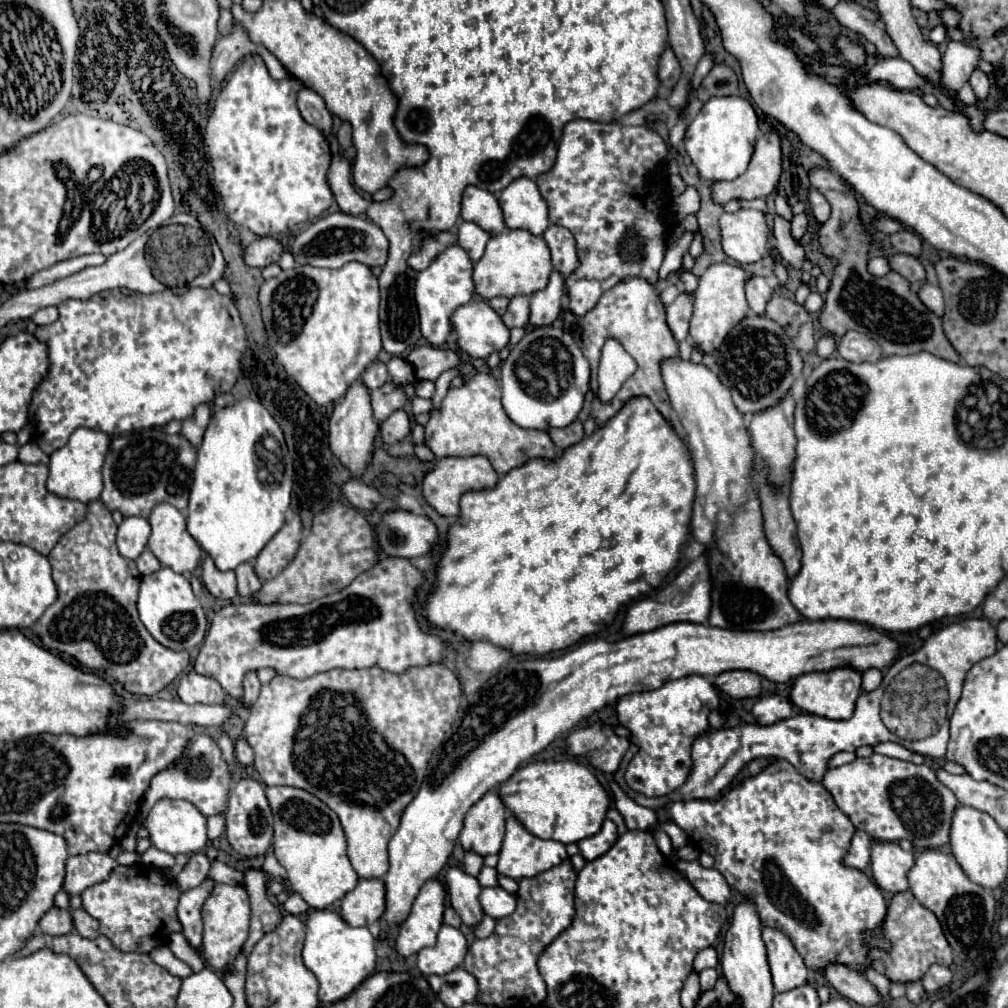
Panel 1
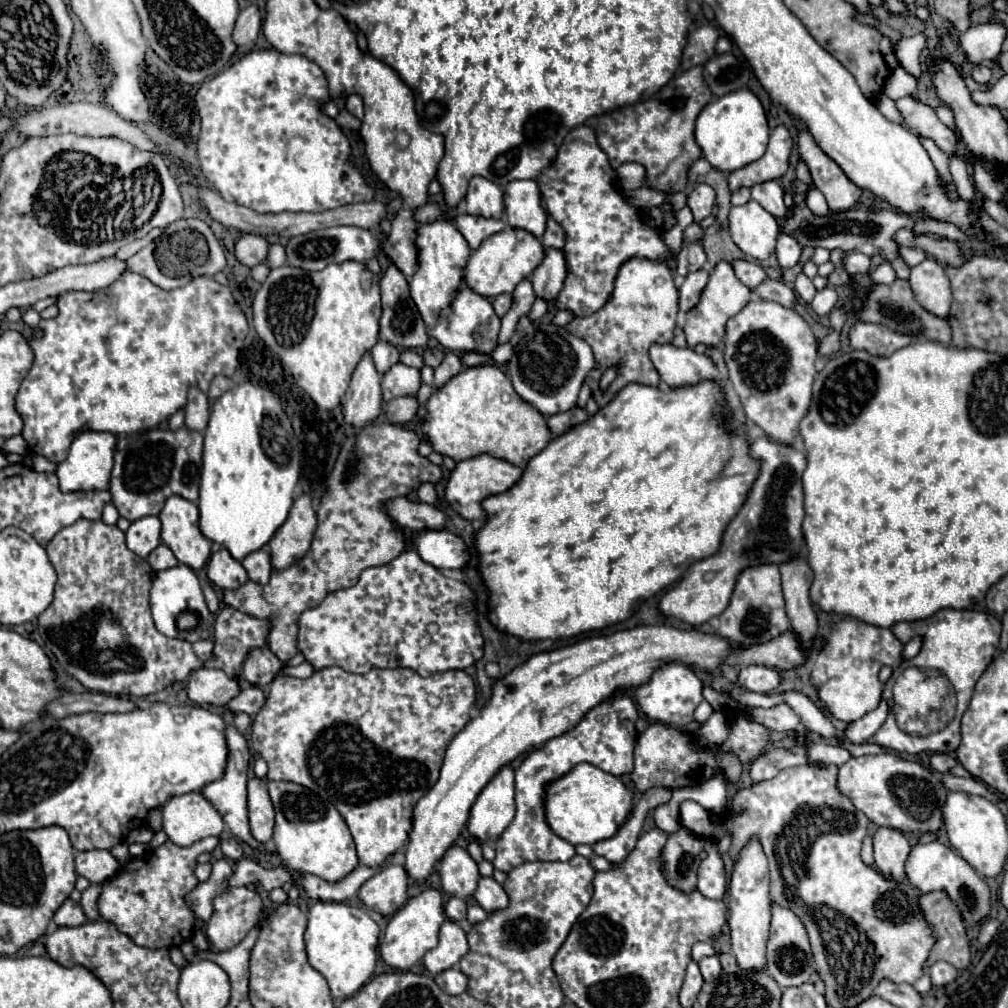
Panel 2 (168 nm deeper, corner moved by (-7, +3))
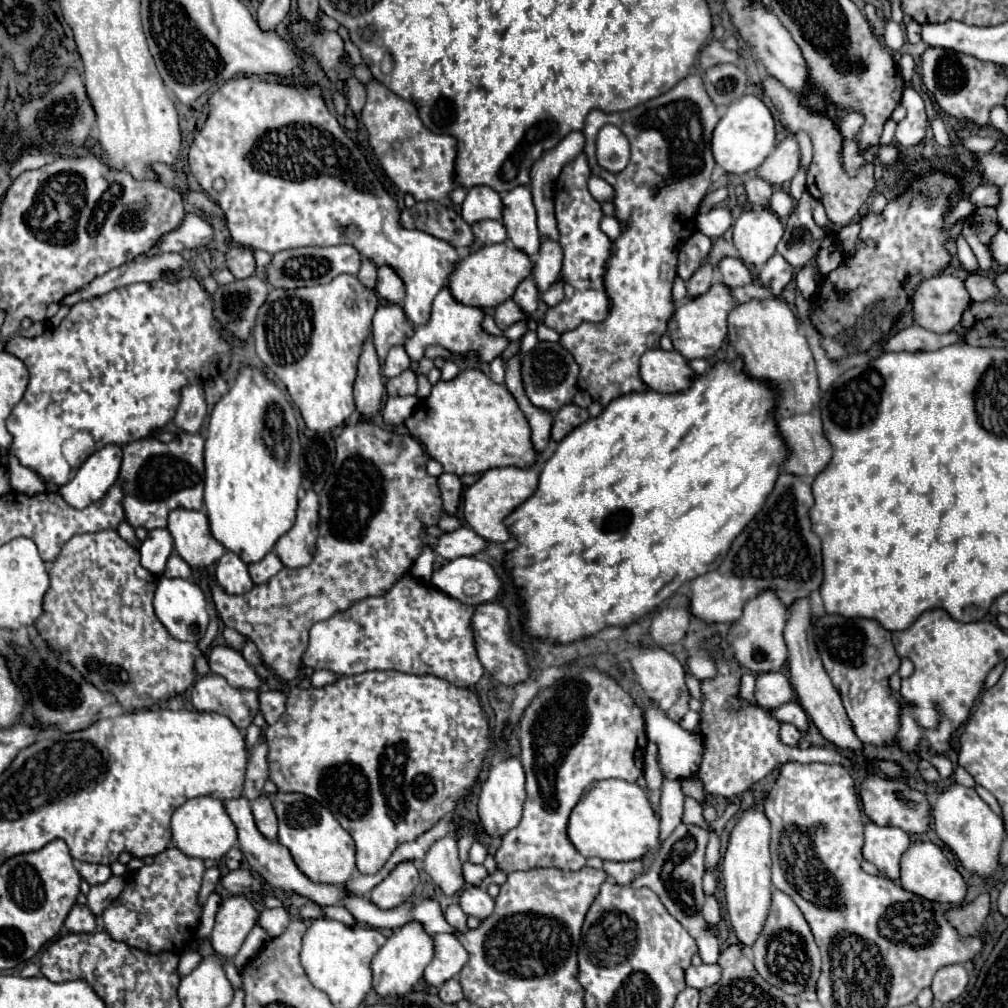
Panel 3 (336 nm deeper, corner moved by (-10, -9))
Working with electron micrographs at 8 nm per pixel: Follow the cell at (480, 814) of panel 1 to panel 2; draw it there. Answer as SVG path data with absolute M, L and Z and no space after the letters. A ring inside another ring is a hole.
M503 767L479 793L467 821L469 833L479 843L493 843L499 839L515 815L515 779L513 769Z

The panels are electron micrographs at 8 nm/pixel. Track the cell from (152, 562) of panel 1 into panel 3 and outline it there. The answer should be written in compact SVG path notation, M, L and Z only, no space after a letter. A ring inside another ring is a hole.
M174 551L168 559L168 565L164 569L166 577L180 577L180 579L188 579L192 575L190 565L186 565L186 561L182 561L182 557L178 557L178 553Z

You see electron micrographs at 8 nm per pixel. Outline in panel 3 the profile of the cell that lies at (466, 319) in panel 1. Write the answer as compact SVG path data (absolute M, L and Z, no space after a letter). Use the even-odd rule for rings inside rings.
M442 289L432 303L432 311L430 311L430 321L426 325L412 325L414 333L404 341L404 349L410 355L412 361L420 361L422 359L422 349L430 347L430 345L440 345L444 349L450 349L452 353L466 353L466 351L480 351L482 361L492 361L494 357L498 357L506 347L508 347L508 339L504 337L494 337L482 331L482 319L484 319L484 311L482 309L474 309L468 305L462 305L458 301L454 301L454 297L450 297L450 289Z

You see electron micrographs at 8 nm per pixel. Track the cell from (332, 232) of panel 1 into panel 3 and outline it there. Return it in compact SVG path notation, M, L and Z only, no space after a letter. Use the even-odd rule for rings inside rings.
M336 245L336 247L300 247L286 249L272 255L270 265L266 267L266 283L276 289L296 289L296 287L312 287L330 283L334 277L342 273L356 275L360 269L360 255L352 245Z

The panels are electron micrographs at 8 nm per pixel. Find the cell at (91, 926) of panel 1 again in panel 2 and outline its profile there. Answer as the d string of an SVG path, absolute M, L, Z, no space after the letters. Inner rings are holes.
M91 885L87 891L83 891L81 907L83 907L83 913L87 915L89 921L99 921L99 911L97 911L97 897L99 897L99 891L101 891L99 885Z

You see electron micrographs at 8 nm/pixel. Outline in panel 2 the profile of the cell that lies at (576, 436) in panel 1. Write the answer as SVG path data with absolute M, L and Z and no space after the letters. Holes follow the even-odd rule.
M573 407L573 409L565 411L565 413L557 413L557 415L549 417L549 419L547 419L547 425L549 425L551 433L555 433L555 435L563 435L563 433L567 433L569 429L573 429L573 427L585 423L587 419L589 419L589 417L587 417L585 409L581 409L581 407Z

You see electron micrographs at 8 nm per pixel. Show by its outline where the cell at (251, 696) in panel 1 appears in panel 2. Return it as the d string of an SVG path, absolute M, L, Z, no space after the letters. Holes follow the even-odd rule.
M263 647L263 649L253 649L249 653L249 657L245 659L243 665L243 677L251 683L257 685L261 689L265 689L277 675L277 671L283 667L283 663L275 657L275 653L271 653L271 649Z

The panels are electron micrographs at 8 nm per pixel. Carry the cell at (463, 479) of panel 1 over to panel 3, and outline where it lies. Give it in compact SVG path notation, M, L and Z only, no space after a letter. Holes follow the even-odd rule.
M502 467L490 469L464 493L464 517L468 525L490 543L504 543L510 539L510 531L504 519L520 507L538 487L538 473L534 467Z

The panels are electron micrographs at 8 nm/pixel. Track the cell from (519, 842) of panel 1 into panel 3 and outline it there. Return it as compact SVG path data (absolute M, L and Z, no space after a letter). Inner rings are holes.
M566 667L562 677L550 687L540 691L524 709L520 723L520 761L526 771L526 803L520 823L502 837L502 845L496 853L498 871L488 877L490 883L502 885L512 871L528 871L534 867L556 867L566 871L578 871L586 865L586 859L574 849L568 839L568 817L582 793L594 783L604 779L636 781L642 777L642 755L646 751L646 729L642 709L634 699L618 685L616 679L598 671L596 667L578 669Z

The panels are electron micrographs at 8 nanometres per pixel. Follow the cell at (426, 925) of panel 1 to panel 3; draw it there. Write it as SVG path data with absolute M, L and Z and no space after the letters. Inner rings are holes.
M408 923L404 927L394 929L386 945L374 955L374 961L370 963L374 993L378 997L402 997L410 993L414 983L422 977L426 965L432 961L432 957L434 957L434 941L420 923Z

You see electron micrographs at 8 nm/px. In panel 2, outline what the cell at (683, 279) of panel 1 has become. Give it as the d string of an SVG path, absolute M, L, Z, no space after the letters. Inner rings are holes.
M685 243L679 251L679 263L677 273L681 277L687 277L687 273L699 271L705 265L705 253L699 243Z

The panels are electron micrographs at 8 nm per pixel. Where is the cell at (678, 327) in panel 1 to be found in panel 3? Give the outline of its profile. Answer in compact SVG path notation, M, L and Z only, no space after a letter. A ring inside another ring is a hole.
M702 263L696 269L696 273L688 279L688 285L686 285L688 299L694 299L694 297L706 293L710 289L712 281L714 281L714 269L712 269L712 265L710 263Z

